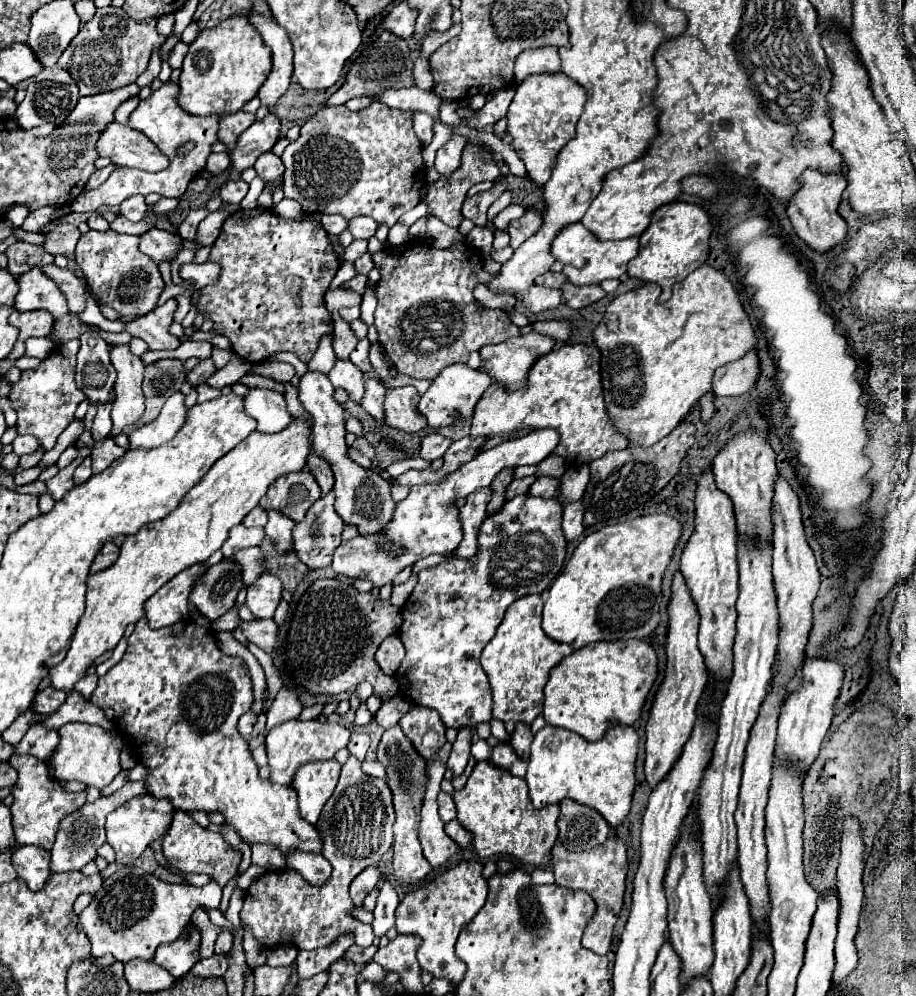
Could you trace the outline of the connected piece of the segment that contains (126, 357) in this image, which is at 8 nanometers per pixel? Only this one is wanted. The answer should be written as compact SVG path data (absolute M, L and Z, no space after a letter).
M114 346L110 352L112 366L118 372L118 380L114 384L116 400L112 404L112 430L108 436L118 436L124 428L136 424L144 416L144 394L142 394L142 376L144 364L138 356L130 354L128 346Z

